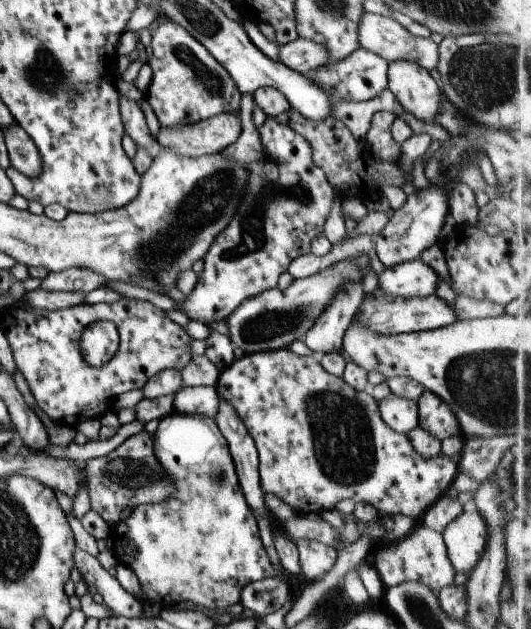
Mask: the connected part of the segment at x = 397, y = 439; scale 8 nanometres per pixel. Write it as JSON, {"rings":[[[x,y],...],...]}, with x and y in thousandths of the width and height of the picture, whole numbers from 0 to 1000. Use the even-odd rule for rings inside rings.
{"rings":[[[542,552],[482,563],[460,563],[456,568],[444,569],[424,590],[416,591],[416,599],[411,603],[405,617],[411,630],[420,638],[427,638],[446,653],[448,663],[461,674],[465,688],[473,692],[473,698],[480,703],[488,725],[488,771],[492,771],[492,784],[520,787],[569,820],[578,820],[582,816],[605,817],[610,811],[629,809],[631,803],[642,793],[665,793],[669,800],[687,800],[699,803],[699,806],[706,806],[712,817],[744,819],[755,816],[766,819],[766,822],[774,822],[782,828],[791,828],[798,812],[831,789],[842,785],[844,776],[853,771],[855,762],[863,754],[863,736],[857,736],[853,730],[846,730],[834,720],[829,720],[823,727],[815,727],[815,730],[793,727],[778,714],[778,707],[774,707],[766,690],[748,688],[721,672],[721,666],[714,660],[712,638],[693,622],[669,622],[665,615],[653,612],[642,603],[642,598],[620,593],[601,577],[599,566],[563,566],[552,561]]]}

